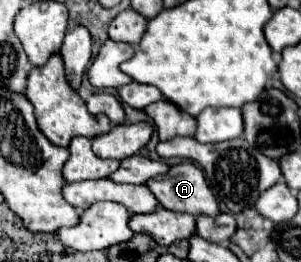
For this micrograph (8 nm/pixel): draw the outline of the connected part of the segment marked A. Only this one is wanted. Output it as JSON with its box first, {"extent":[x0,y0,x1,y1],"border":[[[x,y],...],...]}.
{"extent":[147,162,219,214],"border":[[[181,162],[169,168],[167,174],[147,182],[161,206],[173,212],[189,214],[219,214],[219,204],[209,190],[203,172],[193,162]]]}

